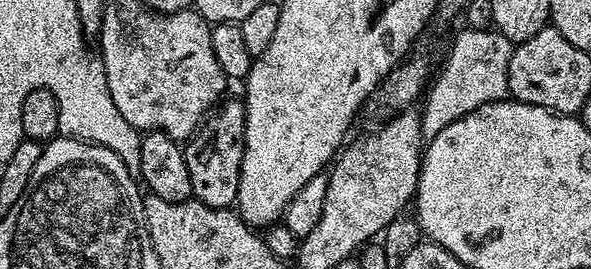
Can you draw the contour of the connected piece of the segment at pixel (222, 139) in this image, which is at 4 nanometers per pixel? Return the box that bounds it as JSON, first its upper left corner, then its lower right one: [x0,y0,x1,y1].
[184,98,245,208]

